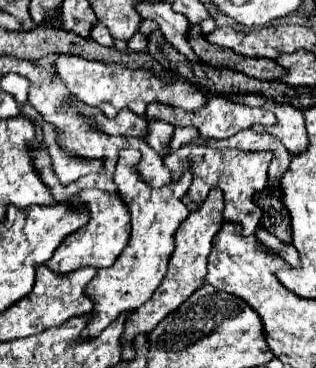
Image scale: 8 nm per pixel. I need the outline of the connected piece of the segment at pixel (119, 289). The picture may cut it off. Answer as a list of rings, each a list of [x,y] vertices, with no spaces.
[[[128,150],[120,152],[114,182],[118,184],[118,196],[128,206],[128,212],[132,216],[132,234],[128,246],[122,250],[118,260],[110,268],[98,270],[98,274],[86,286],[84,292],[94,302],[94,308],[88,318],[88,326],[84,328],[80,338],[92,340],[100,336],[102,330],[110,326],[120,314],[134,312],[144,302],[148,302],[148,298],[152,298],[156,286],[160,286],[166,274],[168,260],[174,250],[174,232],[188,216],[188,208],[182,204],[182,194],[186,194],[190,186],[190,178],[192,178],[190,172],[186,172],[180,182],[154,190],[148,184],[144,184],[138,172],[134,170],[138,162],[140,162],[138,152],[128,152]]]

